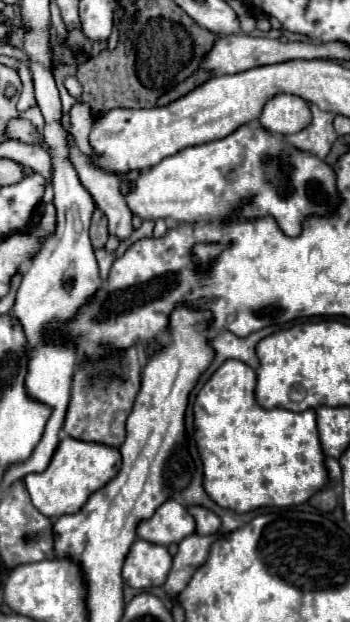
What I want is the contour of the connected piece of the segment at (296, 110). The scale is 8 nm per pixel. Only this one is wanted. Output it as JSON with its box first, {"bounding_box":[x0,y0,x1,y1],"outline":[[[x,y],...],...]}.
{"bounding_box":[259,94,309,134],"outline":[[[277,94],[265,102],[259,124],[275,134],[293,134],[309,124],[309,104],[291,94]]]}

